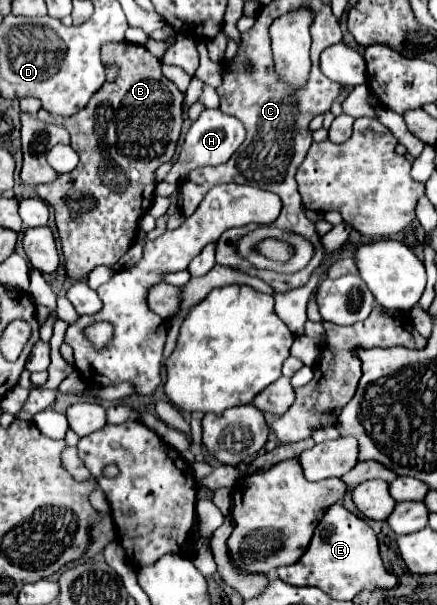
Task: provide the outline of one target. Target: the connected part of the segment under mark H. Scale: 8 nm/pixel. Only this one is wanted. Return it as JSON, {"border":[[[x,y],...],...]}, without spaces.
{"border":[[[206,109],[202,111],[202,115],[192,123],[188,135],[186,135],[186,141],[182,145],[182,151],[178,155],[178,161],[174,163],[172,171],[166,175],[166,183],[174,183],[174,185],[180,185],[182,179],[188,175],[188,171],[192,169],[198,169],[198,167],[206,167],[206,165],[220,165],[220,163],[226,163],[234,153],[236,149],[242,145],[244,141],[244,125],[232,117],[232,115],[226,115],[222,113],[220,109]]]}

